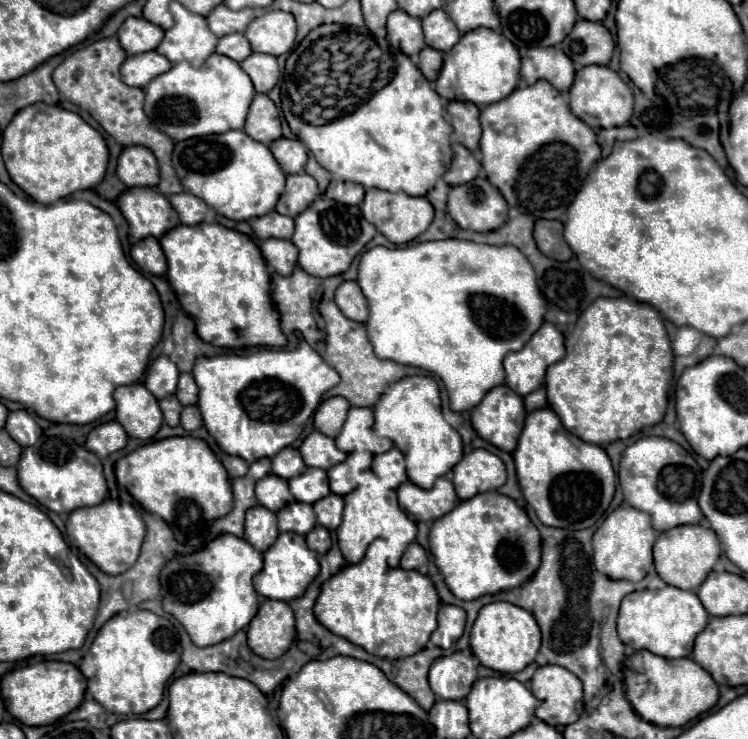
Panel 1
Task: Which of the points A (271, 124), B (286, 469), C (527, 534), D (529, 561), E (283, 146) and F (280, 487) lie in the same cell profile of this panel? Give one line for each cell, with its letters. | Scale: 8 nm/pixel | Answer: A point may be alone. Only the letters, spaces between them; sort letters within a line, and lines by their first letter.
A
B
C D
E
F

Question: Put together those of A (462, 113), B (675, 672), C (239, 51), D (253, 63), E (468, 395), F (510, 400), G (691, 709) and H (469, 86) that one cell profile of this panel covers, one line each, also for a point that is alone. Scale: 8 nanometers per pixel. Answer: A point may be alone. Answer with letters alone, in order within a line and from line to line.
A
B G
C
D
E
F
H

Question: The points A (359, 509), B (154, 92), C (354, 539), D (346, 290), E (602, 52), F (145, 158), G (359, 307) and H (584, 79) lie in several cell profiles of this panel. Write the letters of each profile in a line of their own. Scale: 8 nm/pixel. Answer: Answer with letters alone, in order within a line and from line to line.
A C
B
D G
E
F
H

